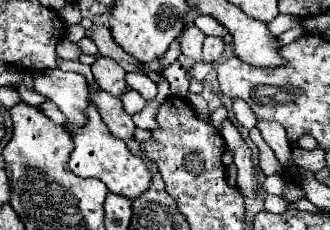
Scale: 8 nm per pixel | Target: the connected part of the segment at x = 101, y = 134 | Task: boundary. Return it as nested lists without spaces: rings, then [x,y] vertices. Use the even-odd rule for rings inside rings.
[[[59,58],[59,68],[63,71],[73,71],[83,74],[89,83],[89,96],[87,100],[87,120],[83,126],[75,128],[73,132],[73,142],[75,148],[71,152],[71,160],[69,160],[69,168],[81,176],[81,178],[99,178],[101,182],[105,182],[105,186],[109,188],[109,192],[119,194],[119,196],[127,196],[127,198],[137,198],[143,190],[147,190],[149,182],[151,182],[151,174],[147,170],[147,166],[143,164],[141,158],[133,156],[127,148],[127,144],[123,140],[119,140],[117,136],[113,136],[109,132],[109,128],[103,124],[103,118],[99,114],[99,108],[95,106],[95,102],[91,100],[91,96],[95,96],[97,92],[101,92],[99,84],[95,84],[95,78],[91,71],[91,66],[81,64],[77,60],[61,60]]]

